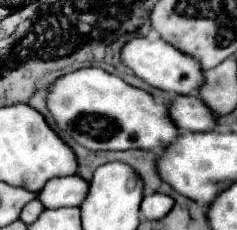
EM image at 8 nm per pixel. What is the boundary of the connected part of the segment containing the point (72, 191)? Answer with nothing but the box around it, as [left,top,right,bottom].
[36,174,88,208]

